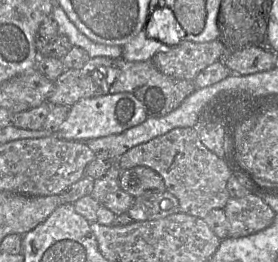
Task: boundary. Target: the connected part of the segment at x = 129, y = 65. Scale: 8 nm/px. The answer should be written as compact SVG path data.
M121 57L114 59L111 67L116 70L116 78L109 87L109 93L132 93L143 104L148 117L161 117L172 112L196 90L193 80L166 76L155 67L151 60L129 62Z

